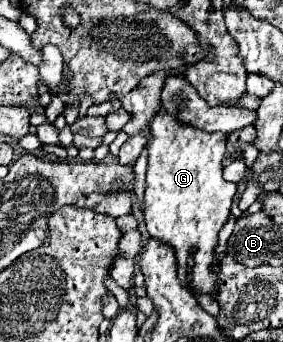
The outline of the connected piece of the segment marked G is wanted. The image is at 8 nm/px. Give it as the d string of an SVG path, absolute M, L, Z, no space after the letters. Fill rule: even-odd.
M159 112L149 126L153 138L149 142L149 166L147 166L147 188L145 188L145 224L151 234L151 238L173 246L175 258L177 258L177 276L181 286L185 286L189 292L207 294L211 298L217 298L219 288L219 258L215 254L217 248L217 234L225 226L231 210L233 194L237 192L237 184L227 182L223 178L223 156L225 156L225 144L227 136L223 132L205 132L197 130L187 124L179 124L177 120L169 118L167 112ZM193 256L193 270L189 272L187 260Z

